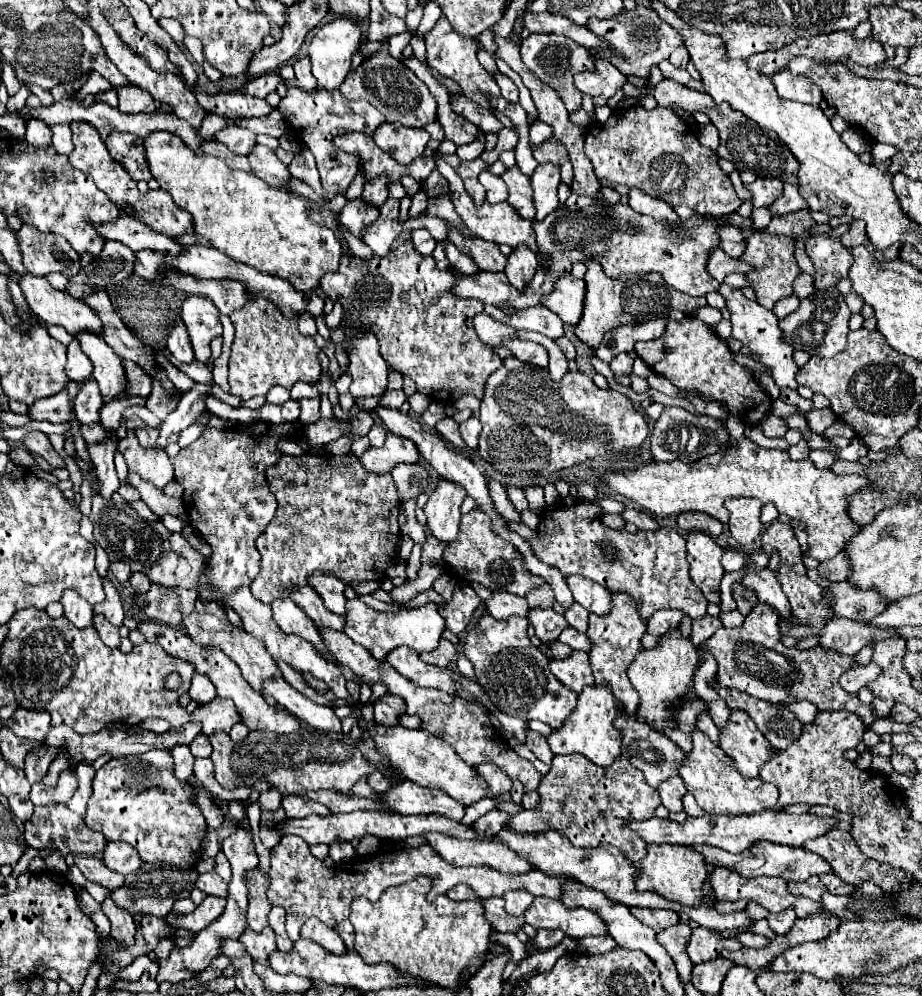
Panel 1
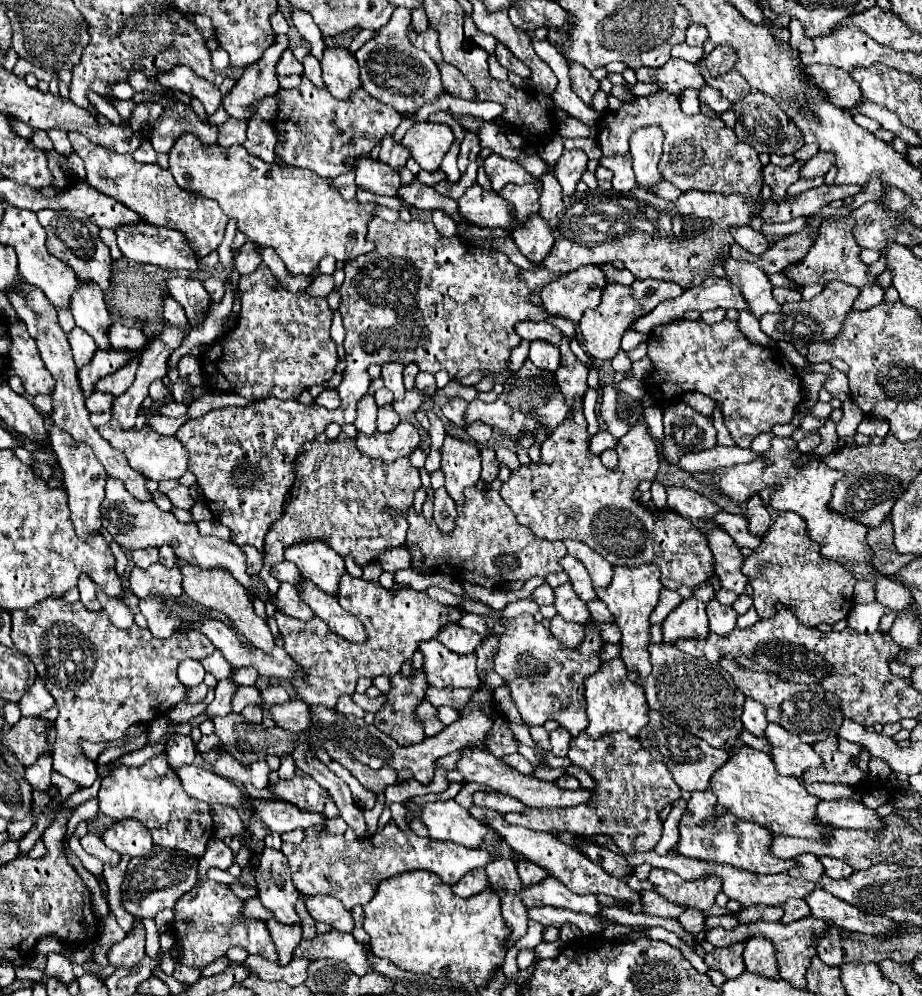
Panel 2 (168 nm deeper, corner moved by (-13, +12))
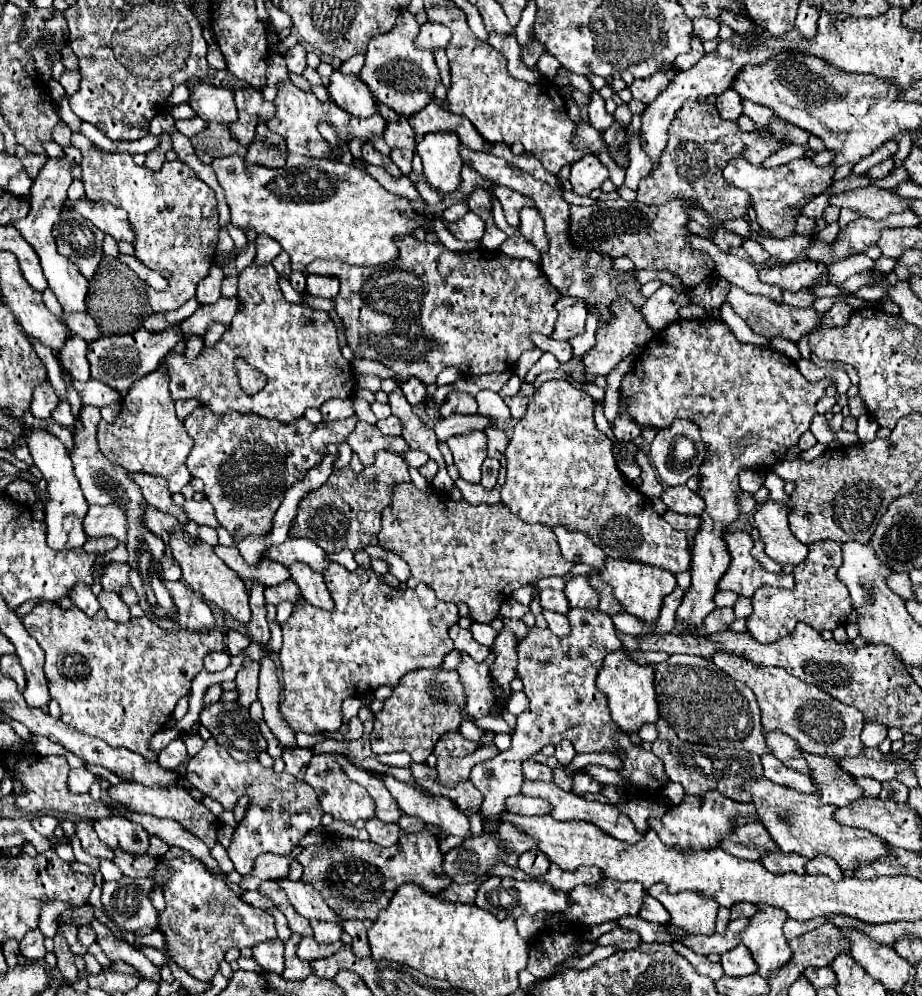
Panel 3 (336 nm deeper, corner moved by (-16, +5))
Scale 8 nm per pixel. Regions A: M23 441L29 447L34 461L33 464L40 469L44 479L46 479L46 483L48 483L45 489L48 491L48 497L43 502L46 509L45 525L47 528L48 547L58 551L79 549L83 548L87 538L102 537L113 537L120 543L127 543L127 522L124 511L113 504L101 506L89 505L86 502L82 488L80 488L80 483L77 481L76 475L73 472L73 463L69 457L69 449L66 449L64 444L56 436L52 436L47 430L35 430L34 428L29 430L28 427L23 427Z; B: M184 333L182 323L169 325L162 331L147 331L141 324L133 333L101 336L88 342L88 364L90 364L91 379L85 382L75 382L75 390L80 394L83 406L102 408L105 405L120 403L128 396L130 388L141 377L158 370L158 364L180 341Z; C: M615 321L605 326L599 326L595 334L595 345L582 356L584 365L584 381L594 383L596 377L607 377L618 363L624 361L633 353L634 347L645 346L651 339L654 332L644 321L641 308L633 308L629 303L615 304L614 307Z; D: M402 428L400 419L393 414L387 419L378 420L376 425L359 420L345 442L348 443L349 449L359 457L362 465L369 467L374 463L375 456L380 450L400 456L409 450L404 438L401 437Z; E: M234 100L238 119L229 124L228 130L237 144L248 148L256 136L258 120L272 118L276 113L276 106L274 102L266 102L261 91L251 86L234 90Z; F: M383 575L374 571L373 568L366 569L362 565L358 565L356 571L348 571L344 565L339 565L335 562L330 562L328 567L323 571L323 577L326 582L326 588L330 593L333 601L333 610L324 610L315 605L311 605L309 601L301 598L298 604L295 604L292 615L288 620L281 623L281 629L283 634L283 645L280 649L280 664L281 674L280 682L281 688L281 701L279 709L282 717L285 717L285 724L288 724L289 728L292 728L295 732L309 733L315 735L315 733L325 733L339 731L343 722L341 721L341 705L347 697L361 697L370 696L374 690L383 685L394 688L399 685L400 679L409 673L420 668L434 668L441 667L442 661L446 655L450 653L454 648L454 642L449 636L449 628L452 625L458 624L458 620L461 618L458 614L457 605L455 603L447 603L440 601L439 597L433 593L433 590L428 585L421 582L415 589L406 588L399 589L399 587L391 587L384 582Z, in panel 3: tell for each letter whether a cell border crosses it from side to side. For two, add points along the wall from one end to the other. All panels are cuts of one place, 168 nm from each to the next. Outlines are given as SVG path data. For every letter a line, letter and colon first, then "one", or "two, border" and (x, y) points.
A: two, border (89, 505), (81, 521), (83, 532), (87, 537)
B: two, border (91, 378), (93, 377), (107, 384), (121, 399)
C: one
D: two, border (376, 425), (386, 435), (400, 436)
E: one
F: one

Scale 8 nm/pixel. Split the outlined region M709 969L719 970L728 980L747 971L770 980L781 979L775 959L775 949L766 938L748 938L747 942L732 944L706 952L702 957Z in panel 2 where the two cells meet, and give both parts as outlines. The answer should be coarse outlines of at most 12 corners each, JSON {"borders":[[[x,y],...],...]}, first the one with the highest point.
{"borders":[[[766,938],[744,942],[745,971],[781,979]],[[744,943],[706,952],[709,969],[728,980],[745,971]]]}

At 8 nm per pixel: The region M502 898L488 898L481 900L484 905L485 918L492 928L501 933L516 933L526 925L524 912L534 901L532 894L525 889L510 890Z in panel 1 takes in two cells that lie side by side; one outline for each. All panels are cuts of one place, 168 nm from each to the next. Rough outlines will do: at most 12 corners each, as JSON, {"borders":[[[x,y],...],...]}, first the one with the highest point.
{"borders":[[[525,889],[504,893],[505,910],[523,917],[534,901]],[[505,900],[481,901],[485,918],[495,931],[516,933],[525,918],[506,912]]]}

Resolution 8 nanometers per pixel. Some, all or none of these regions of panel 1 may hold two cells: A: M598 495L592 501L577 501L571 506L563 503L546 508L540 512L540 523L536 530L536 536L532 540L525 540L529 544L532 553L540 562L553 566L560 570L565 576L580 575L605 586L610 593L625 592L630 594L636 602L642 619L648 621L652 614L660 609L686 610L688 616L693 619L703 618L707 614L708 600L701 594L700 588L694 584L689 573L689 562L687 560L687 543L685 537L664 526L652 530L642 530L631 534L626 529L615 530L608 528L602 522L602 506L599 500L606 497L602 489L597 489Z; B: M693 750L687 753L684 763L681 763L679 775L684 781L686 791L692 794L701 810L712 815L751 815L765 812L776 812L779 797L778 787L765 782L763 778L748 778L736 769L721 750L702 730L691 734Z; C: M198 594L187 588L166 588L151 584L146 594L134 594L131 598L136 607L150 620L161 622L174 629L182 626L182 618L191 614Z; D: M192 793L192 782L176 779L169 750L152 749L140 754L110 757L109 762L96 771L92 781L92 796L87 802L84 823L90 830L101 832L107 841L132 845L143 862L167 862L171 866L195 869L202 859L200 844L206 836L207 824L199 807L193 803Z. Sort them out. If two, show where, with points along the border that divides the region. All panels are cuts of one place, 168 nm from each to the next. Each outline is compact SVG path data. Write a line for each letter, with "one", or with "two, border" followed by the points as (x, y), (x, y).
A: one
B: one
C: one
D: one

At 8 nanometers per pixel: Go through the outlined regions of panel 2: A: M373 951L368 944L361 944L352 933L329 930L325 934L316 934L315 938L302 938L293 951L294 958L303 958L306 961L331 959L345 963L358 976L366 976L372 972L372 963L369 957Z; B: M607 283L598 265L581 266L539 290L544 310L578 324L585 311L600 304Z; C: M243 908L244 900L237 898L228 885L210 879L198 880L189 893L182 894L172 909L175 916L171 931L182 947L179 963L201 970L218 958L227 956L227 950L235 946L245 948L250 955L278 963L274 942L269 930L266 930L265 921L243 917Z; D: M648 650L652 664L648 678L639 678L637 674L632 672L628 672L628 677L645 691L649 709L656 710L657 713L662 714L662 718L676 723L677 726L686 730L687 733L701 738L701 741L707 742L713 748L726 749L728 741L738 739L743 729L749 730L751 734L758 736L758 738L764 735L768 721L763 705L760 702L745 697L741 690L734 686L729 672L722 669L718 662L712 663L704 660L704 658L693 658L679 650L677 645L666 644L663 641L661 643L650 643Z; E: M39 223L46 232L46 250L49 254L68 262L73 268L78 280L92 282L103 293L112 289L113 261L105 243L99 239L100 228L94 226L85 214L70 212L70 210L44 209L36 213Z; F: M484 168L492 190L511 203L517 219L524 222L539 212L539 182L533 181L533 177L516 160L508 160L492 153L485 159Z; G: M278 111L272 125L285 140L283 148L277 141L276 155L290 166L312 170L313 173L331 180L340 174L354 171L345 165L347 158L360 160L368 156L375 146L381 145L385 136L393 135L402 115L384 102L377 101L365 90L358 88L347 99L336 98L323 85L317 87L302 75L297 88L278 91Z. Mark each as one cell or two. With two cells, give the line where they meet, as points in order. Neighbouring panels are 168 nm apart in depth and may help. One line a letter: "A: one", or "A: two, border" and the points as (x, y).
A: one
B: one
C: one
D: two, border (747, 698), (743, 702), (740, 713), (740, 722), (744, 728)
E: one
F: two, border (533, 181), (519, 184), (510, 183), (499, 192)
G: one

